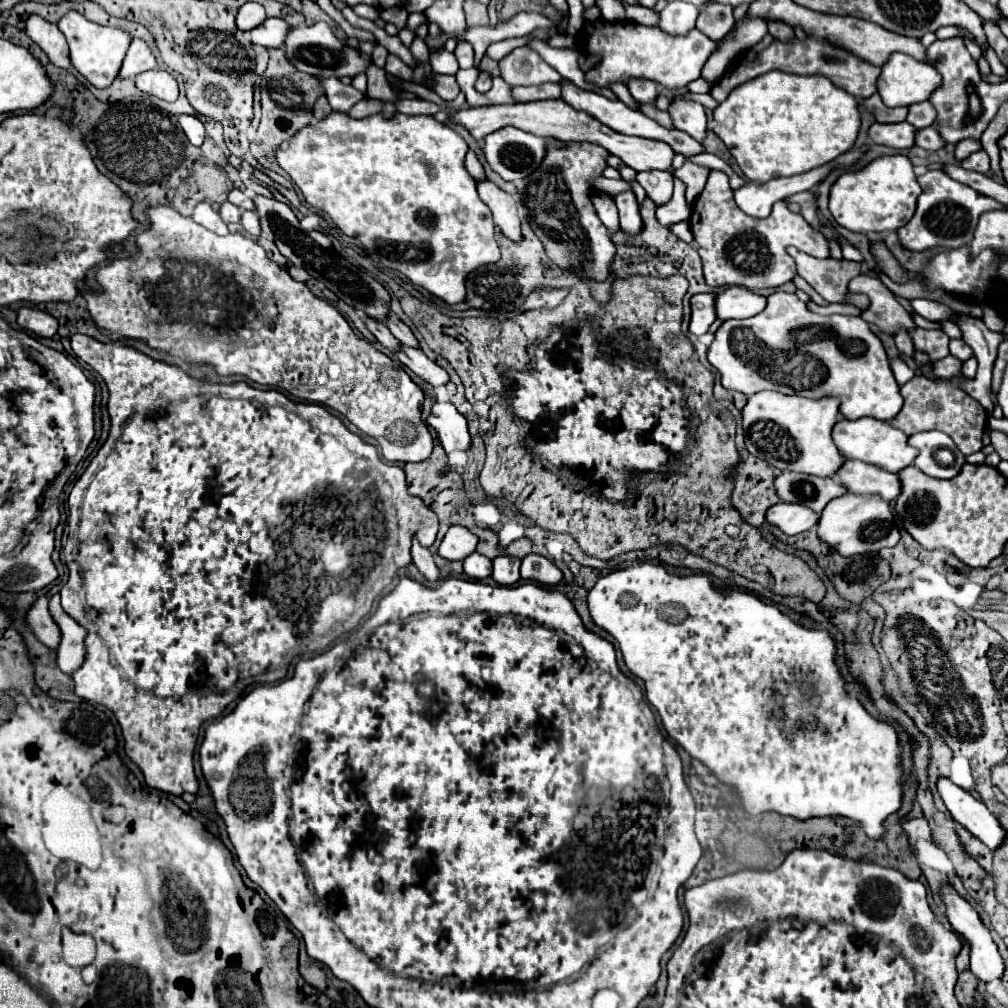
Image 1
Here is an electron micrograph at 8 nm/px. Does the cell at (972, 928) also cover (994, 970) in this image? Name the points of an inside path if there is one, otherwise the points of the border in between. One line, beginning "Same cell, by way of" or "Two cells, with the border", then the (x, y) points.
Same cell, by way of (985, 949)

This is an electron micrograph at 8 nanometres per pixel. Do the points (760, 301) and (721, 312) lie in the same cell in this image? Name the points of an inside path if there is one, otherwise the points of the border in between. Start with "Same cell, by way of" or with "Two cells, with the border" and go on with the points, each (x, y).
Same cell, by way of (740, 301)

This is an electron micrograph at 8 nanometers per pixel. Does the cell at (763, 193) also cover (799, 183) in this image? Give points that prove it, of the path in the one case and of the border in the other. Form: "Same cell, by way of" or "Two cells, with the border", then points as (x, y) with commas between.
Same cell, by way of (780, 190)

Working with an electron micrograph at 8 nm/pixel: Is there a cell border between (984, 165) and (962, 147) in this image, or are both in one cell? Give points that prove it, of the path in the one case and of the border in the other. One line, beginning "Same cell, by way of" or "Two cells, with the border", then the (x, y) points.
Two cells, with the border (960, 164), (961, 161), (968, 158), (970, 154), (973, 154), (974, 152), (979, 152), (981, 150)

